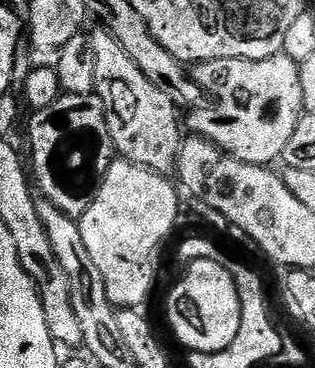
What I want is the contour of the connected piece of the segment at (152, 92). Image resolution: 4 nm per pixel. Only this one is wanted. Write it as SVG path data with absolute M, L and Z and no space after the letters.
M101 27L95 30L89 39L96 59L96 93L102 98L115 154L154 173L173 174L178 164L178 149L184 140L180 117L178 121L179 106L174 105L164 91L148 83L148 75L128 59L128 51L116 43L108 30Z

